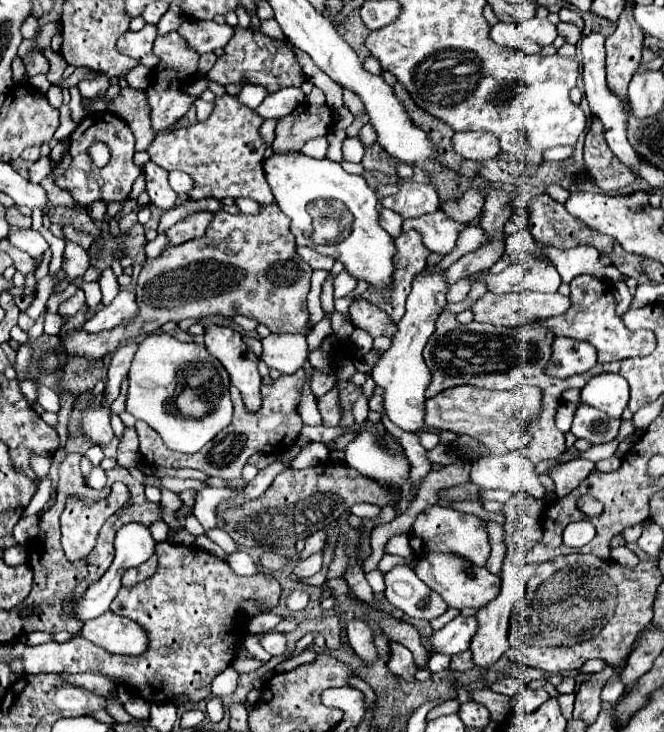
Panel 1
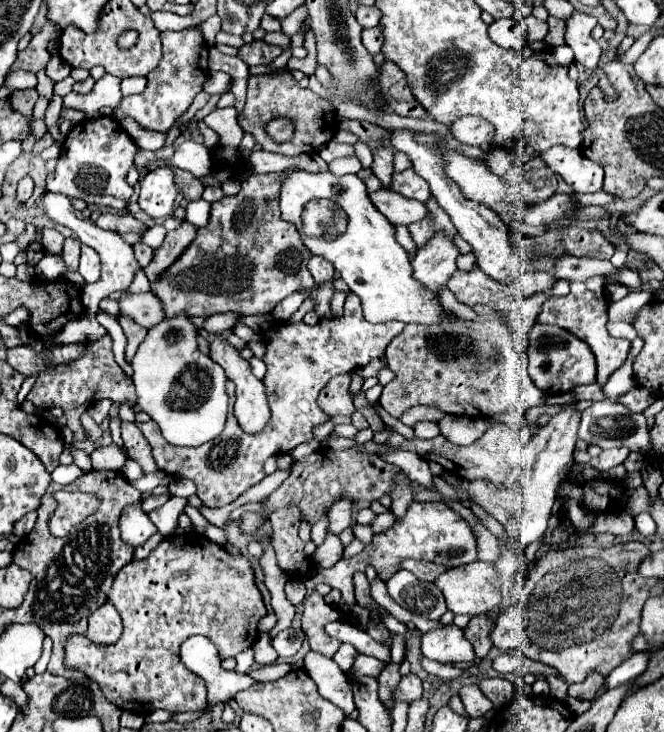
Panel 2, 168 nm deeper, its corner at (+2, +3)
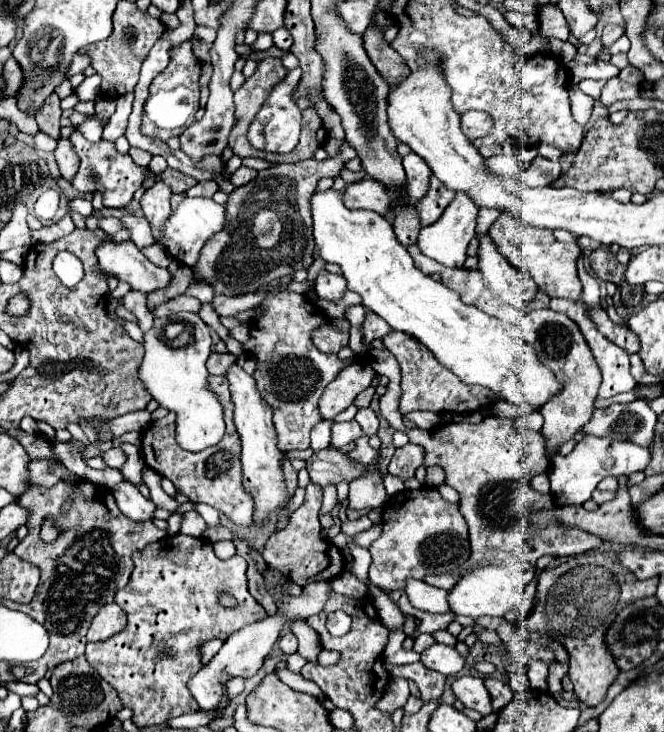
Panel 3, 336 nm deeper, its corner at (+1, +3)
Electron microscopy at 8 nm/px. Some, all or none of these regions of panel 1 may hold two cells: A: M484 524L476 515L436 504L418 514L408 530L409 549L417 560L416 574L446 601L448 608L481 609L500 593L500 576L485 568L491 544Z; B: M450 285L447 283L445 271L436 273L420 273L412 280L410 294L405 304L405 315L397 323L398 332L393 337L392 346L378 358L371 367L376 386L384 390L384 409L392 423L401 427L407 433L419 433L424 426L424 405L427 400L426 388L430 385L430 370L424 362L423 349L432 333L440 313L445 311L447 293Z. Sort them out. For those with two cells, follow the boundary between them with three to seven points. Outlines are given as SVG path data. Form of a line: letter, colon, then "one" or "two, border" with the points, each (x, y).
A: two, border (417, 560), (430, 552), (450, 553), (484, 568)
B: one

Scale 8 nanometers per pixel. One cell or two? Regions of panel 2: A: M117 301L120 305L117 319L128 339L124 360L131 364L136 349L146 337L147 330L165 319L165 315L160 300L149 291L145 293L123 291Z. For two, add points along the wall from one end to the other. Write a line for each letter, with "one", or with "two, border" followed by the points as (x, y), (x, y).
A: two, border (118, 319), (121, 316), (126, 316), (146, 331)

